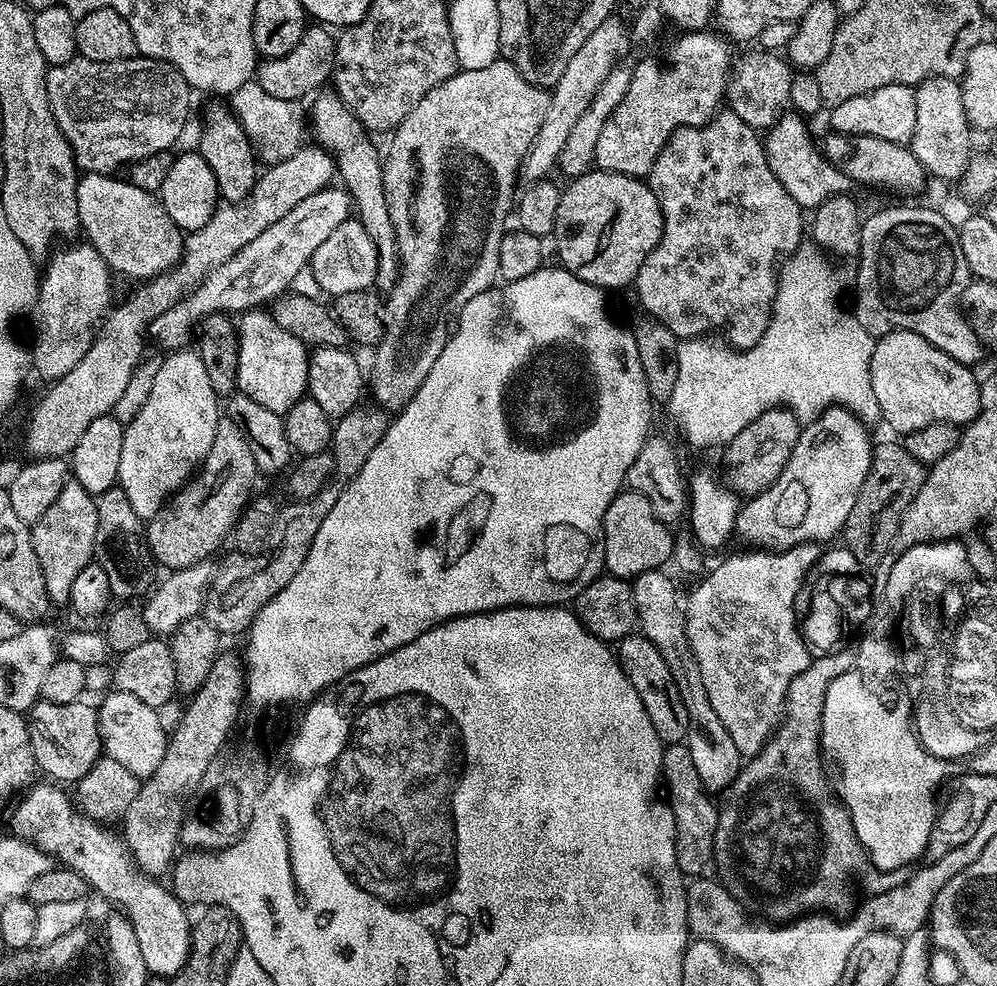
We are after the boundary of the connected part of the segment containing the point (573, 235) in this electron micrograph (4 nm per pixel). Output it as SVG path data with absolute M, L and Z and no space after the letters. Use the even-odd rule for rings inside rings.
M589 170L569 179L567 183L568 188L566 184L560 193L554 233L559 263L570 274L582 278L582 282L590 282L601 290L635 285L638 270L642 270L642 262L646 262L662 238L664 215L658 206L658 198L643 179L617 172Z

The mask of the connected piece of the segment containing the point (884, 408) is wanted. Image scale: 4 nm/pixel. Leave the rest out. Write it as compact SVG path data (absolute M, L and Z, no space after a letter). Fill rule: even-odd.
M893 330L885 332L876 340L874 346L874 354L870 358L870 386L874 386L874 398L878 398L878 410L880 411L880 420L883 423L888 423L894 431L900 432L899 434L907 434L914 430L922 430L922 426L930 426L936 420L942 422L950 422L951 424L966 425L973 418L975 418L980 412L980 384L971 367L967 364L960 364L954 358L950 358L945 352L936 351L936 347L933 346L926 338L922 338L918 334L913 332L906 332L903 330Z

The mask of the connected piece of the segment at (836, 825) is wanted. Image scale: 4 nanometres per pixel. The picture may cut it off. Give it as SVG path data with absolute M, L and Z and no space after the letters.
M837 650L827 654L820 654L809 663L798 678L788 687L788 699L784 701L784 715L772 734L771 740L764 745L764 749L754 757L751 757L741 767L740 772L734 778L734 782L723 793L722 799L718 804L718 826L714 834L714 850L712 859L714 861L714 872L721 884L728 889L728 893L740 903L749 913L763 918L768 922L792 922L802 916L815 913L817 910L832 910L828 908L840 908L848 900L848 879L855 872L860 872L866 864L866 849L860 844L860 839L856 837L856 827L848 816L848 810L844 807L839 795L834 791L834 784L828 781L828 776L824 773L825 761L822 759L822 749L820 747L820 719L822 718L822 706L825 704L826 690L832 683L839 681L843 674L851 673L854 663L854 656L851 651L843 652Z

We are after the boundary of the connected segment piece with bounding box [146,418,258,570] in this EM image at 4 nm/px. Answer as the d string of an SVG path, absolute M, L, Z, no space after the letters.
M221 418L204 463L192 479L165 503L159 514L147 521L148 549L157 565L164 570L175 570L215 557L220 543L229 539L249 503L253 495L252 483L256 479L254 454L250 454L242 430L238 430L234 422Z

